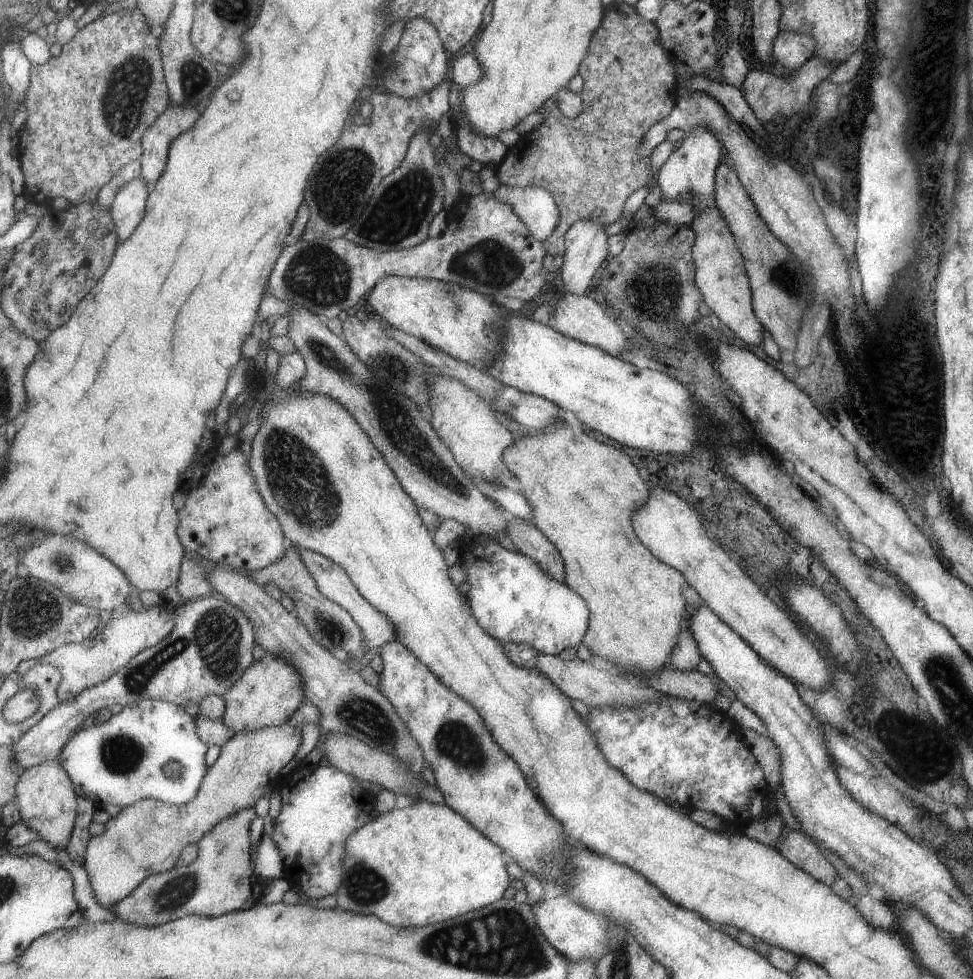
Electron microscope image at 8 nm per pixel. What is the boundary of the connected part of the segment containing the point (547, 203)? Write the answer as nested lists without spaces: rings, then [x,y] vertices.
[[[501,184],[495,194],[515,208],[517,216],[531,228],[533,236],[541,242],[547,242],[557,232],[563,212],[557,204],[557,198],[545,186],[509,188]]]

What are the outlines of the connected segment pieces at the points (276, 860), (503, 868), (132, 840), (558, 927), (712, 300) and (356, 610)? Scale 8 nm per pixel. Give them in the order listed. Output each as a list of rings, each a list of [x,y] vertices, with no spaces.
[[[263,834],[259,840],[259,846],[255,850],[255,872],[261,878],[271,878],[271,880],[283,880],[285,874],[285,860],[281,860],[279,846],[275,846],[273,834]]]
[[[413,802],[407,808],[393,808],[391,812],[377,814],[373,822],[357,830],[345,846],[345,882],[337,890],[335,908],[377,914],[381,920],[401,926],[401,928],[425,928],[433,924],[443,924],[459,914],[469,914],[503,900],[511,884],[507,872],[507,852],[465,820],[451,806],[441,806],[433,802]]]
[[[291,722],[255,732],[249,730],[239,732],[221,748],[219,760],[211,766],[203,782],[201,794],[193,802],[185,806],[171,806],[159,800],[141,800],[135,802],[133,806],[123,808],[123,812],[117,818],[111,818],[103,826],[103,834],[95,836],[87,848],[87,860],[83,866],[91,876],[91,884],[97,892],[99,904],[113,910],[113,906],[129,898],[129,894],[133,894],[133,890],[137,890],[147,878],[151,878],[153,874],[165,874],[173,870],[181,860],[185,846],[199,844],[219,822],[231,818],[233,814],[239,814],[245,808],[253,808],[259,798],[263,798],[267,792],[273,792],[279,786],[281,778],[293,768],[293,758],[301,748],[301,738],[303,738],[303,726],[295,726]]]
[[[559,894],[557,898],[543,898],[537,906],[533,906],[537,914],[537,924],[541,926],[541,932],[549,938],[557,950],[569,956],[573,962],[581,960],[593,960],[601,958],[601,954],[607,954],[607,928],[603,922],[603,916],[583,908],[577,904],[569,894]]]
[[[713,204],[703,208],[699,214],[695,212],[691,226],[697,234],[697,244],[693,246],[693,262],[697,262],[697,288],[703,294],[703,302],[709,306],[711,314],[715,314],[721,324],[733,332],[735,342],[745,344],[747,350],[761,346],[765,328],[753,310],[753,292],[749,286],[749,274],[745,270],[745,258],[737,248],[737,240],[729,230],[721,210]]]
[[[301,550],[301,556],[303,556],[303,560],[305,560],[309,572],[311,572],[313,578],[317,580],[319,590],[321,590],[329,600],[333,600],[335,604],[345,606],[345,608],[353,614],[353,618],[357,620],[357,624],[363,628],[363,638],[369,642],[371,648],[375,648],[375,650],[379,652],[379,648],[383,648],[385,644],[397,640],[397,630],[395,630],[391,618],[389,618],[387,614],[379,612],[379,610],[361,594],[361,590],[359,590],[359,588],[355,586],[355,582],[351,580],[349,572],[345,572],[345,568],[343,568],[339,562],[327,558],[327,556],[319,554],[319,552],[313,552],[313,550]]]

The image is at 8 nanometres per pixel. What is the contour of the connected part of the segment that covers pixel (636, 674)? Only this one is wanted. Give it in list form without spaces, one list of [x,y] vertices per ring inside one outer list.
[[[569,424],[565,426],[559,426],[559,428],[551,428],[547,432],[541,432],[539,436],[533,436],[533,438],[521,438],[521,440],[515,440],[515,444],[505,450],[505,464],[511,468],[511,472],[515,474],[515,478],[523,484],[525,488],[525,496],[529,498],[529,502],[533,504],[535,508],[535,520],[537,520],[537,526],[539,530],[543,530],[543,534],[547,534],[547,538],[561,550],[563,558],[565,558],[565,564],[567,564],[567,584],[571,590],[575,590],[589,606],[589,628],[587,628],[587,634],[583,638],[583,646],[589,650],[591,656],[597,656],[601,660],[607,660],[609,664],[613,664],[613,672],[615,676],[623,676],[623,678],[647,678],[647,676],[653,676],[653,674],[659,674],[663,672],[665,668],[669,668],[671,664],[671,654],[673,650],[677,648],[679,644],[679,636],[681,636],[681,624],[685,620],[685,598],[681,594],[681,588],[687,584],[685,576],[663,564],[657,556],[651,554],[649,548],[645,548],[645,544],[637,538],[635,530],[633,530],[633,514],[637,510],[641,510],[641,506],[645,506],[647,498],[649,498],[649,492],[647,492],[647,486],[643,484],[643,480],[639,478],[637,470],[633,468],[633,464],[629,462],[629,458],[619,452],[617,448],[611,448],[611,446],[605,446],[601,442],[595,442],[593,438],[589,440],[587,434],[579,434],[575,436],[569,428]]]

